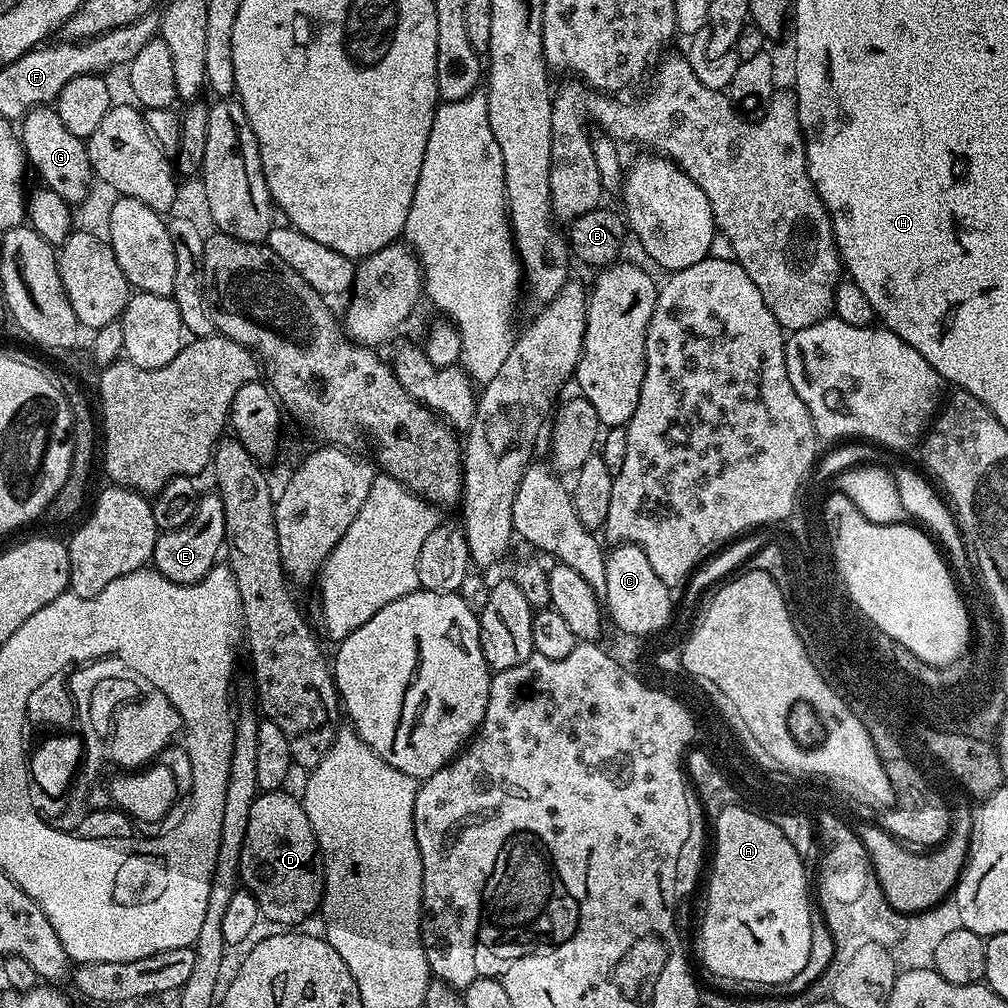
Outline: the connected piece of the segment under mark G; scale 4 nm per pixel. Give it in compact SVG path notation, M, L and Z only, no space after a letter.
M40 105L24 116L18 128L27 163L38 172L41 183L68 204L77 206L84 201L94 182L87 143L74 135L62 123L55 107Z

